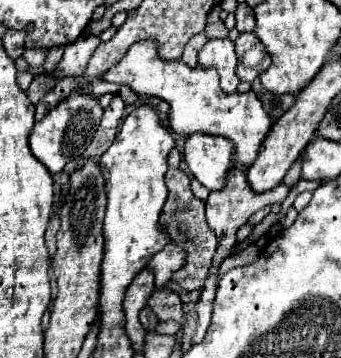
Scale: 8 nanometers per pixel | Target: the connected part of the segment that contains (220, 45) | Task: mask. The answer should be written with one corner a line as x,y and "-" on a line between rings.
211,38
201,50
199,50
199,64
217,68
221,76
221,88
223,92
235,92
239,78
235,74
237,68
237,54
235,46
229,38

